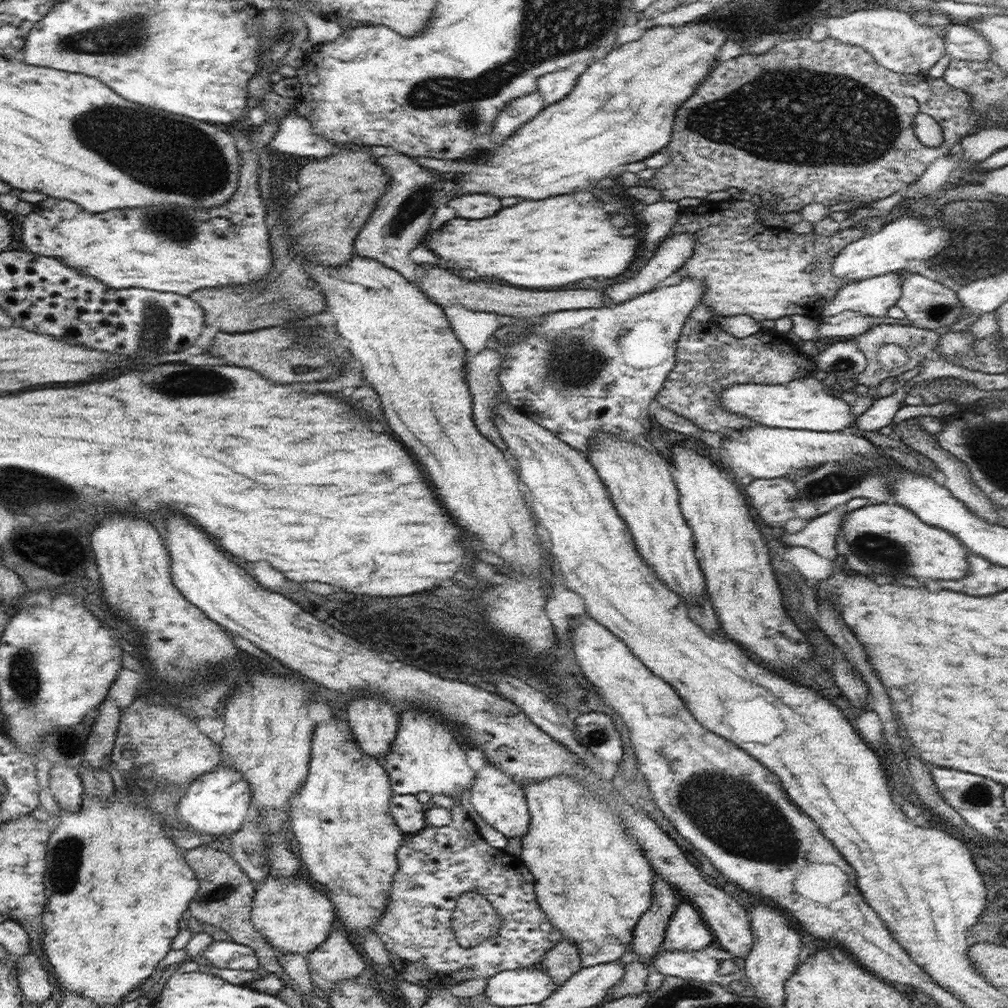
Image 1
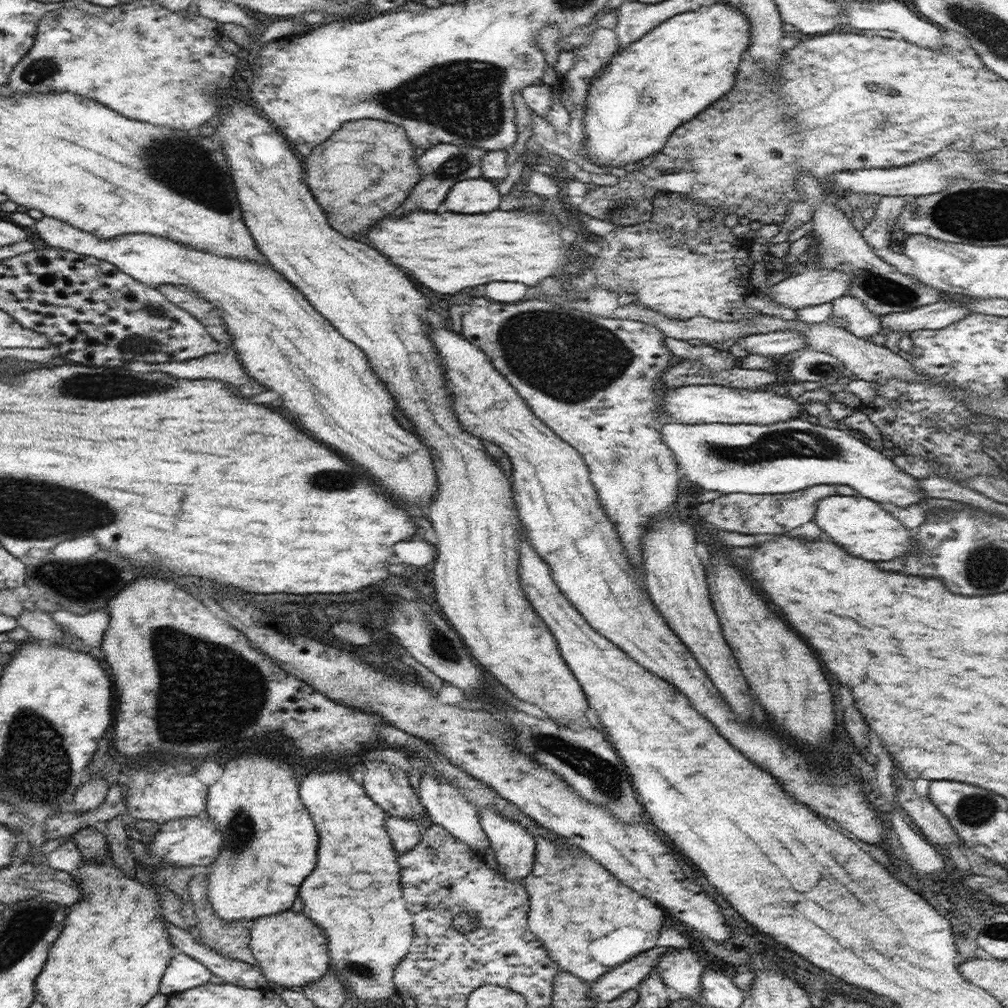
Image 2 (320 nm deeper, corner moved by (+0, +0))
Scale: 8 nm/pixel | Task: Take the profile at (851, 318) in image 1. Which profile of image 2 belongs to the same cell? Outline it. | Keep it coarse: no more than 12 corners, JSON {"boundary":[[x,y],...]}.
{"boundary":[[799,330],[749,334],[737,340],[749,354],[772,358],[806,346]]}

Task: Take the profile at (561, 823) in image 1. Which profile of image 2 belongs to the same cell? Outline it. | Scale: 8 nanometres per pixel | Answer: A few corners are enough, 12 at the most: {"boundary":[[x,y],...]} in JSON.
{"boundary":[[537,834],[527,921],[589,984],[656,946],[666,912]]}

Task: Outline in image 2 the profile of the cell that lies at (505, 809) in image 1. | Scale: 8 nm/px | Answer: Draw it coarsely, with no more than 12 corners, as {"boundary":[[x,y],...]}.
{"boundary":[[493,808],[477,809],[506,880],[533,869],[535,837]]}

